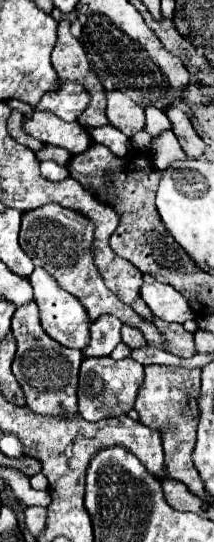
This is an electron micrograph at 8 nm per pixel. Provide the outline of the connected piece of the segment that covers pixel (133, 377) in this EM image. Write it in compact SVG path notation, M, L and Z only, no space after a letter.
M85 357L79 375L79 415L85 421L101 421L107 417L127 415L137 399L137 391L143 383L143 365L127 357L113 361L111 357Z

